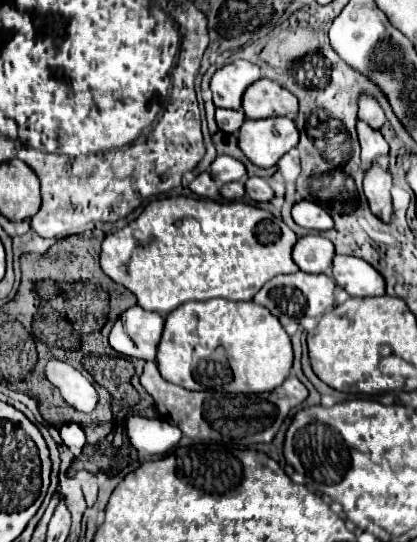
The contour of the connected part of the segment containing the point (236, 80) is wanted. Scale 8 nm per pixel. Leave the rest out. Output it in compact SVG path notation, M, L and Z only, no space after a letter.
M234 61L218 69L210 79L210 91L216 107L240 109L242 93L262 77L260 69L248 61Z

